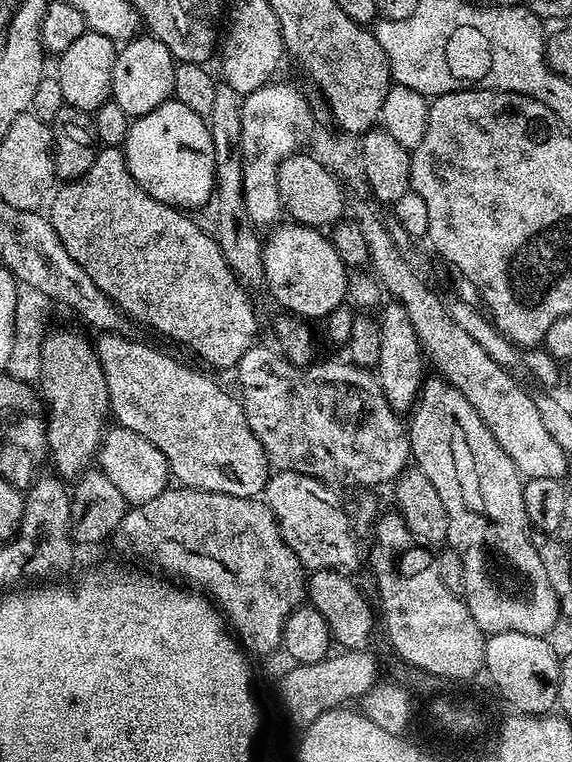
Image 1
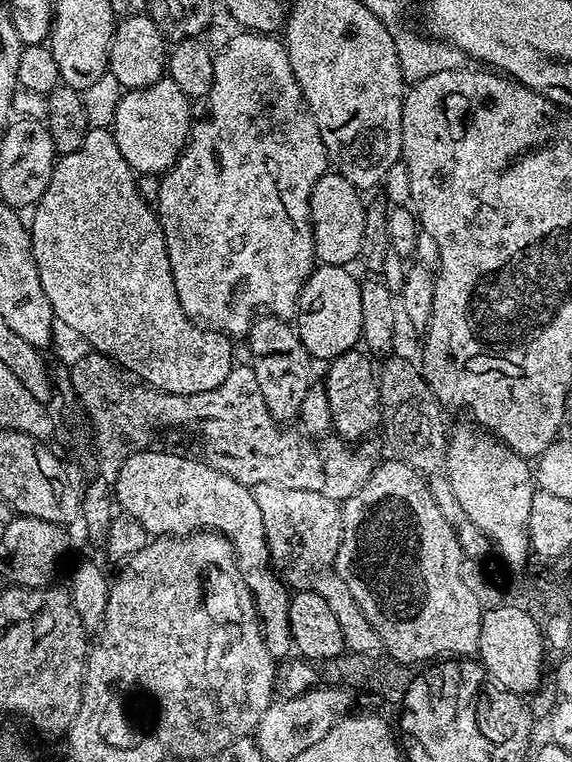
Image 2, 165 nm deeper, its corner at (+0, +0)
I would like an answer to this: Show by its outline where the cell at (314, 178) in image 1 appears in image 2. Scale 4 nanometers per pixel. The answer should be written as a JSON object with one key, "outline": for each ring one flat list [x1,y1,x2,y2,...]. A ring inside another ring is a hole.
{"outline":[[329,170,324,173,322,178,318,178,318,182,314,186,314,190,310,194,310,218,312,219,312,233,314,234,314,242,316,243,316,258,320,264,339,264,341,266,351,265,351,260,354,261,359,257,360,251,362,250,362,232,366,226,366,218,364,217,366,211,366,200,363,200,361,189,356,188,350,182,346,182,346,178,340,175,335,170]]}

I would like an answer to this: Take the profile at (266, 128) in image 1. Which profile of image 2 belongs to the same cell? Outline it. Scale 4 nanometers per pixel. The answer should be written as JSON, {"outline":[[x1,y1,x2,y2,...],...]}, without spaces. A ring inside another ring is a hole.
{"outline":[[240,30,237,33,237,36,232,36,225,42,221,52,217,51,214,55,214,82,206,97,208,117,205,120,197,119,193,123,184,151,176,163,159,177,160,189,156,192,156,200,154,199,154,211,162,226,166,254,182,310,191,320,199,322,205,328,211,328,214,332,223,332,229,338,247,337,252,321,263,312,281,318,295,317,300,292,308,281,308,275,318,264,310,218,310,194,318,178,322,178,330,168,322,134,318,134,314,114,294,78,294,70,290,70,288,49,285,48,283,39,272,34,257,34,247,30]]}

